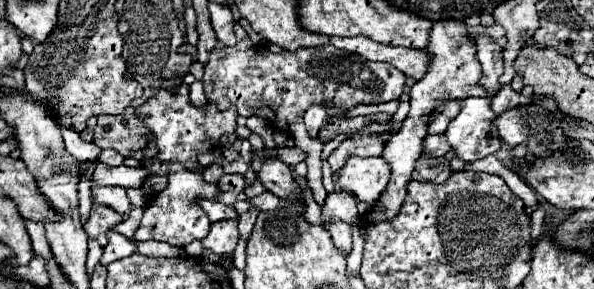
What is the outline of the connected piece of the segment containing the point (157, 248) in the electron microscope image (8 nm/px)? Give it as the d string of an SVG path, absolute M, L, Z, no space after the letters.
M146 241L137 242L136 245L136 252L146 254L146 256L182 256L182 254L184 254L184 250L172 248L172 246L166 242Z

